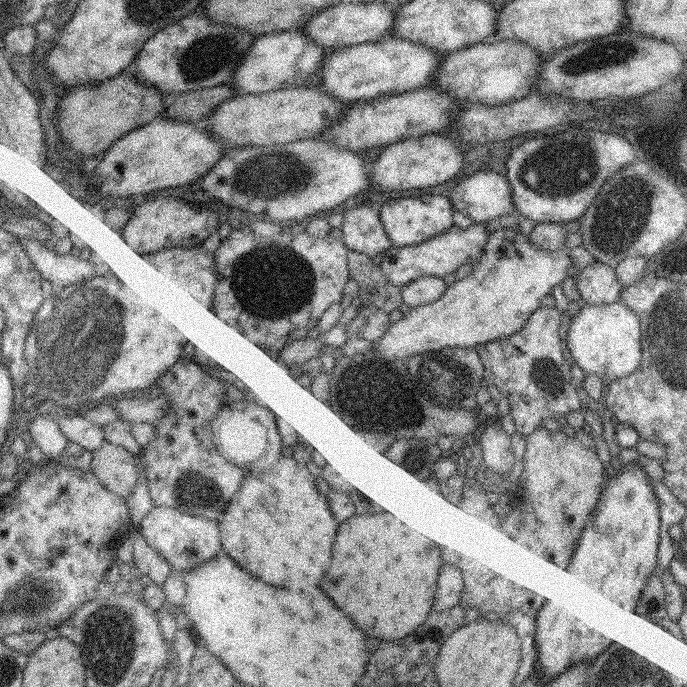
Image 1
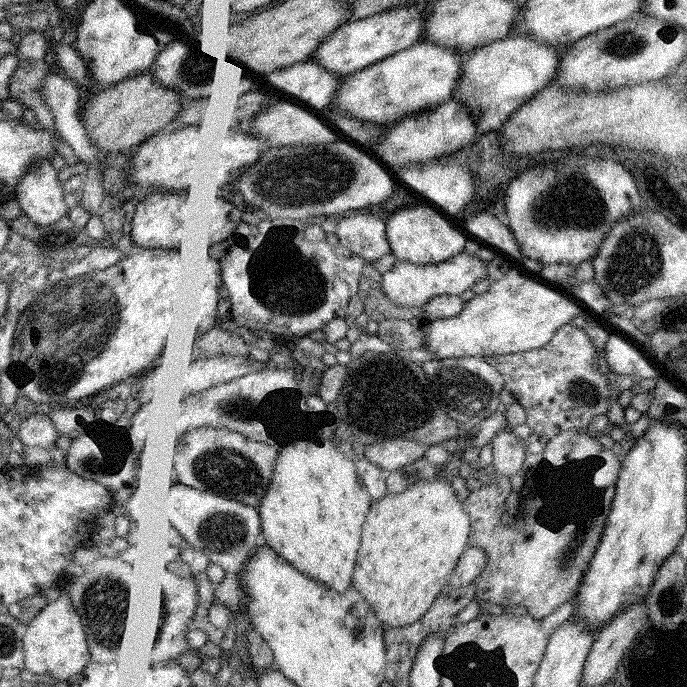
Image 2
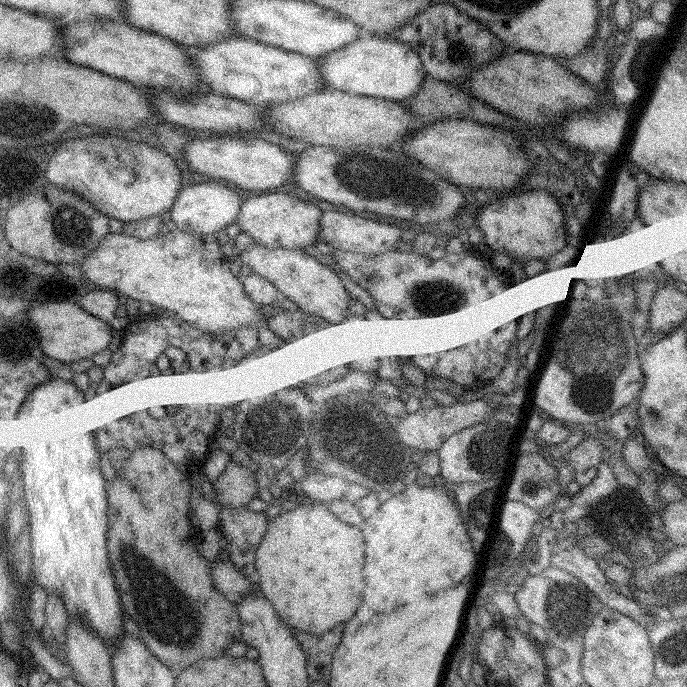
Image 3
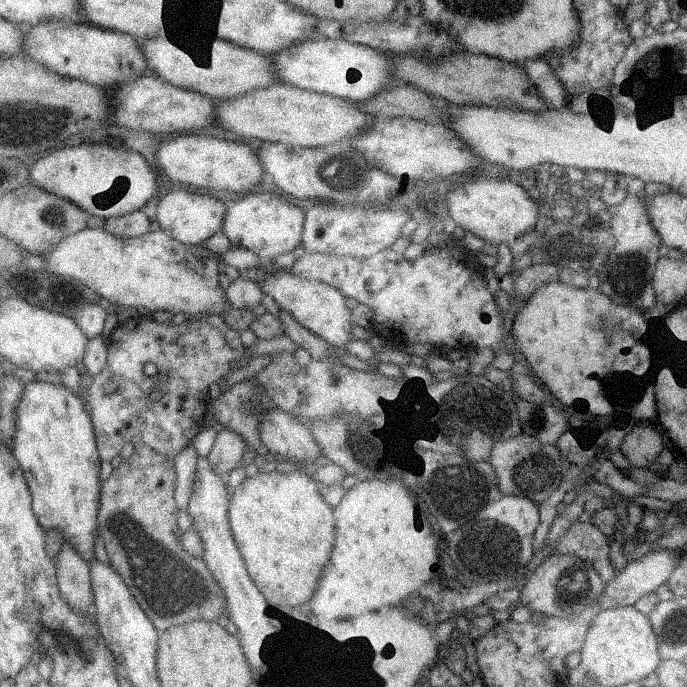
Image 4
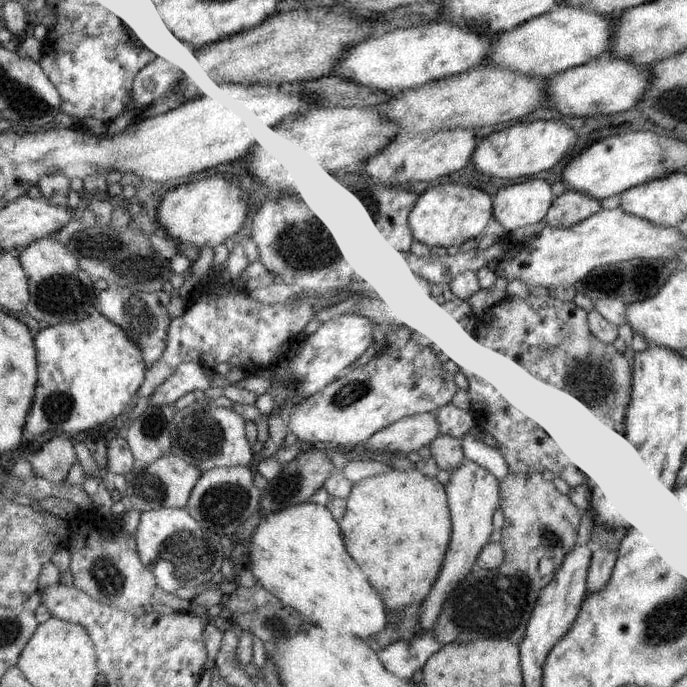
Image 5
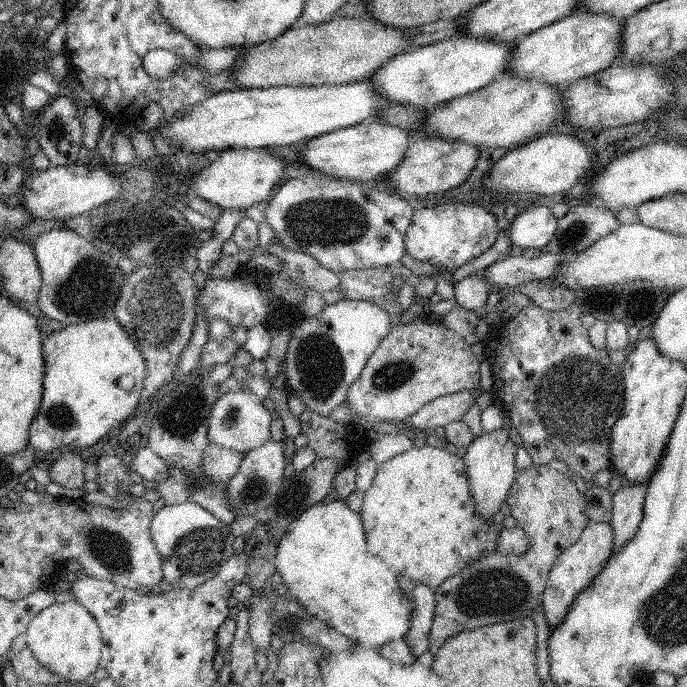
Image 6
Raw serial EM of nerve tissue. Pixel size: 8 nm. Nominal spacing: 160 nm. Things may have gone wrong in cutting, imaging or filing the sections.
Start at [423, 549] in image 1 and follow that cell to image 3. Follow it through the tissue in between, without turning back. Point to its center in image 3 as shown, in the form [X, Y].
[310, 562]

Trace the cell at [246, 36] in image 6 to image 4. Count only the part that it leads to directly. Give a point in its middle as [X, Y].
[504, 12]

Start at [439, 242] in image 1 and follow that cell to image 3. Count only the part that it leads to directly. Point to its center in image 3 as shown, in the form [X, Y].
[298, 277]

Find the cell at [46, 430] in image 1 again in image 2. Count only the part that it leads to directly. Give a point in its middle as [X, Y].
[37, 431]

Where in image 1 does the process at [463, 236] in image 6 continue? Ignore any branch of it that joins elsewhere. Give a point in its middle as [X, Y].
[413, 221]

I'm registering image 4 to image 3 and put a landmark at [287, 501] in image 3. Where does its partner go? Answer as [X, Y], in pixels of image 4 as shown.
[266, 471]

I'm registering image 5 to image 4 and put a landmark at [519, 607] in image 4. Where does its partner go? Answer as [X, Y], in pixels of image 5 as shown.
[160, 611]

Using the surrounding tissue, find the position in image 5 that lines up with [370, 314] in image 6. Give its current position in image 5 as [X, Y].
[346, 335]

